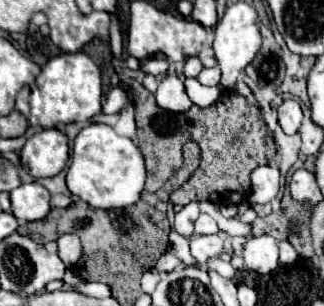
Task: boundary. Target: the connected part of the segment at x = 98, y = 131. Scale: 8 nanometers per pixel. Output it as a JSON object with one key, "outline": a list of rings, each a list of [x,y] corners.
{"outline":[[[107,124],[85,126],[73,144],[71,166],[67,170],[67,188],[91,208],[111,210],[133,206],[145,188],[143,154],[135,142],[119,136]]]}

